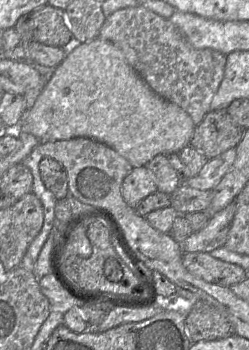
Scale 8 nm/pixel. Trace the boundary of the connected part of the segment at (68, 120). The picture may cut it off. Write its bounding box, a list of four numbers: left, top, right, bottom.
[17,38,195,168]

